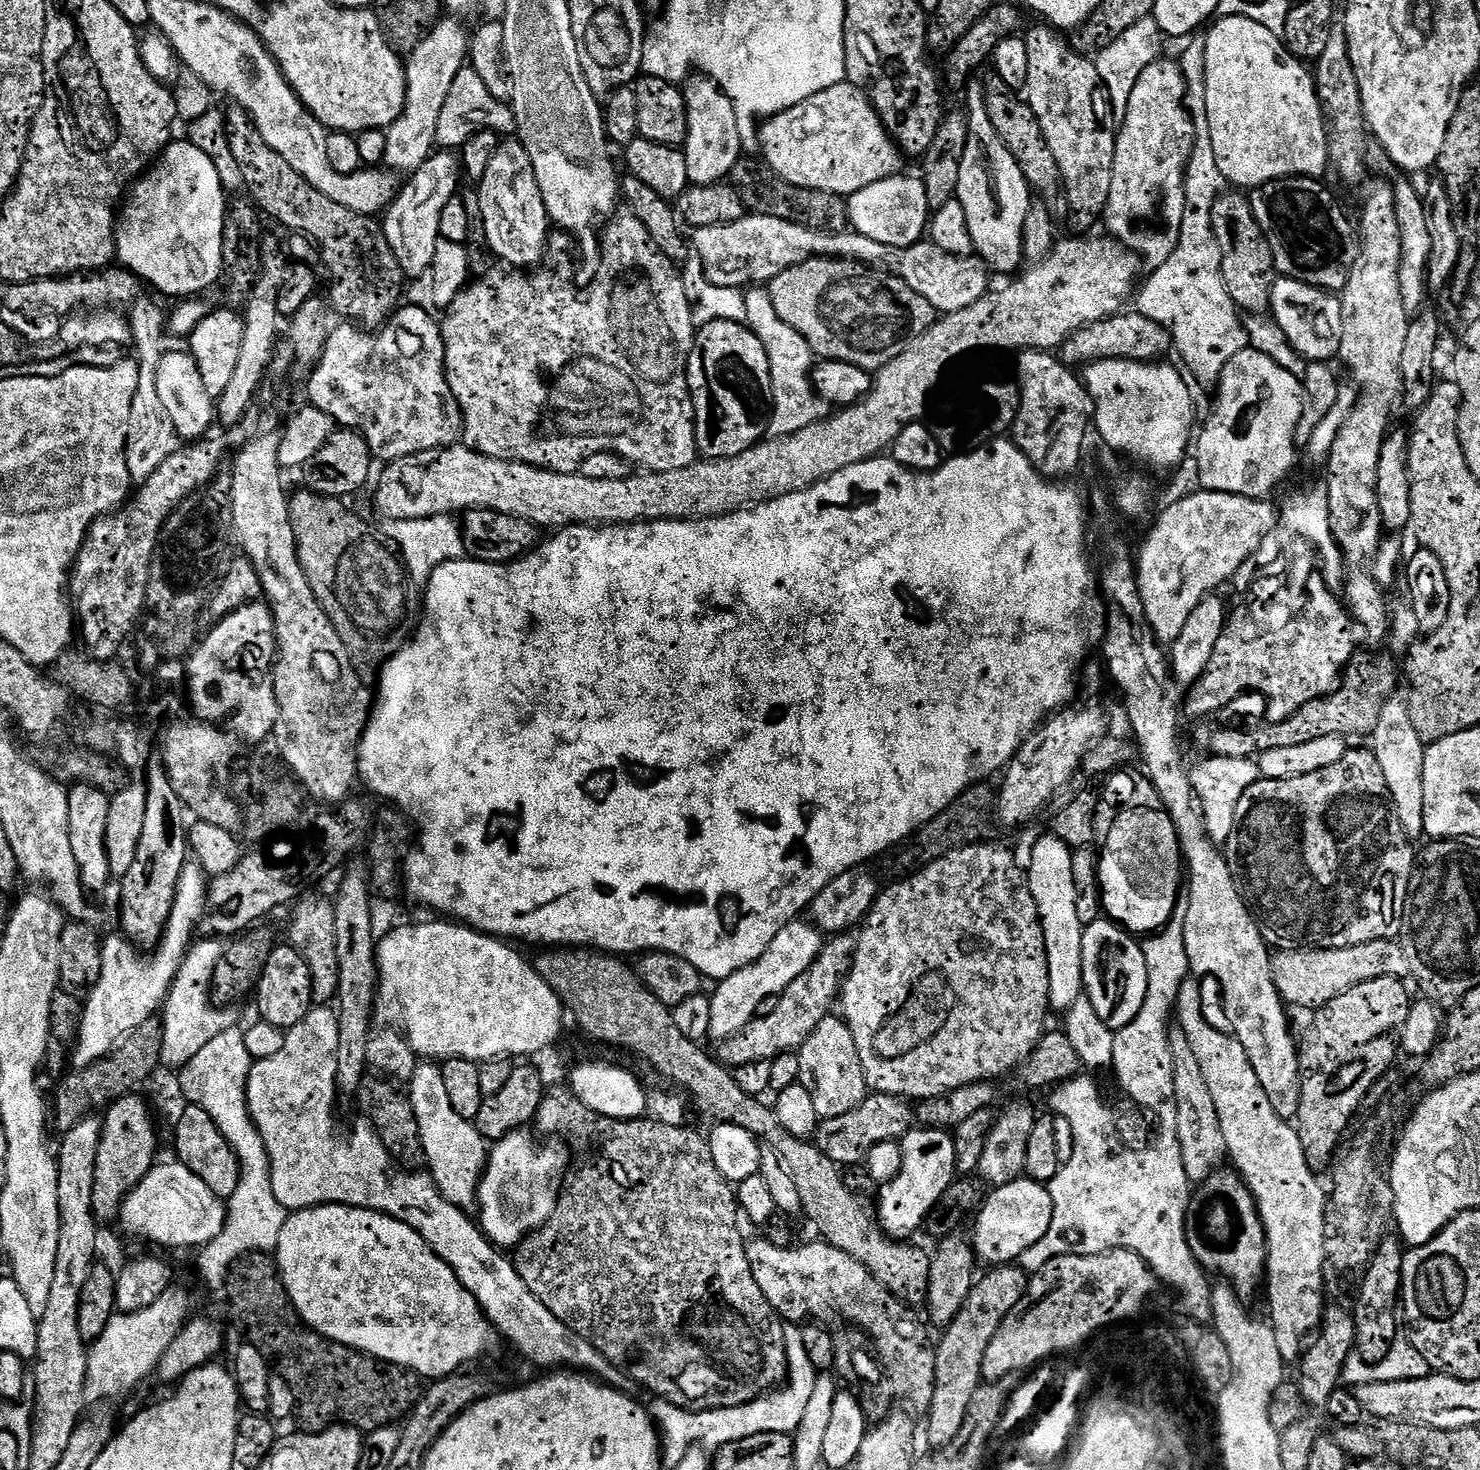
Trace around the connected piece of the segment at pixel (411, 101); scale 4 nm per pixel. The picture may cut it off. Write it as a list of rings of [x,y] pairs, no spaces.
[[[441,19],[436,27],[411,49],[412,57],[407,57],[408,93],[403,114],[389,128],[384,164],[397,173],[411,174],[421,168],[437,147],[436,131],[438,118],[446,96],[454,86],[454,78],[465,68],[470,56],[470,32],[459,24],[459,19]]]

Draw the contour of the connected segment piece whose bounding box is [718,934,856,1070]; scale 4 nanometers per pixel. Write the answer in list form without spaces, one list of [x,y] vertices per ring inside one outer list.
[[[836,934],[825,943],[818,958],[790,986],[779,995],[780,1001],[774,1014],[757,1016],[751,1020],[738,1034],[719,1045],[718,1059],[725,1068],[735,1070],[747,1063],[773,1061],[787,1052],[796,1052],[814,1034],[814,1026],[825,1020],[833,1011],[832,1003],[837,1003],[841,995],[844,980],[852,969],[852,959],[856,953],[856,936],[852,934]]]

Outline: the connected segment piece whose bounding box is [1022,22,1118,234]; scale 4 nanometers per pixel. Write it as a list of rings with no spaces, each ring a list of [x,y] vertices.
[[[1047,22],[1036,23],[1040,24],[1023,33],[1026,50],[1030,54],[1030,70],[1022,92],[1042,126],[1046,146],[1050,146],[1050,154],[1054,154],[1054,162],[1058,162],[1062,192],[1063,195],[1068,195],[1068,208],[1072,211],[1072,224],[1080,231],[1077,233],[1088,234],[1095,224],[1101,223],[1110,198],[1118,117],[1112,111],[1112,101],[1108,99],[1108,89],[1098,74],[1095,59],[1089,58],[1075,47],[1072,49],[1063,31],[1053,28]]]

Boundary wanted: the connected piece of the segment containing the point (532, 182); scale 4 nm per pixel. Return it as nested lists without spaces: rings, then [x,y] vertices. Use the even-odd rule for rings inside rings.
[[[519,142],[501,143],[499,150],[490,158],[490,166],[486,174],[478,181],[478,191],[482,198],[482,235],[488,239],[488,244],[505,260],[505,265],[516,270],[532,270],[541,263],[544,251],[548,248],[548,228],[550,221],[546,202],[542,202],[542,190],[539,189],[538,178],[531,162],[531,156],[523,144]]]

